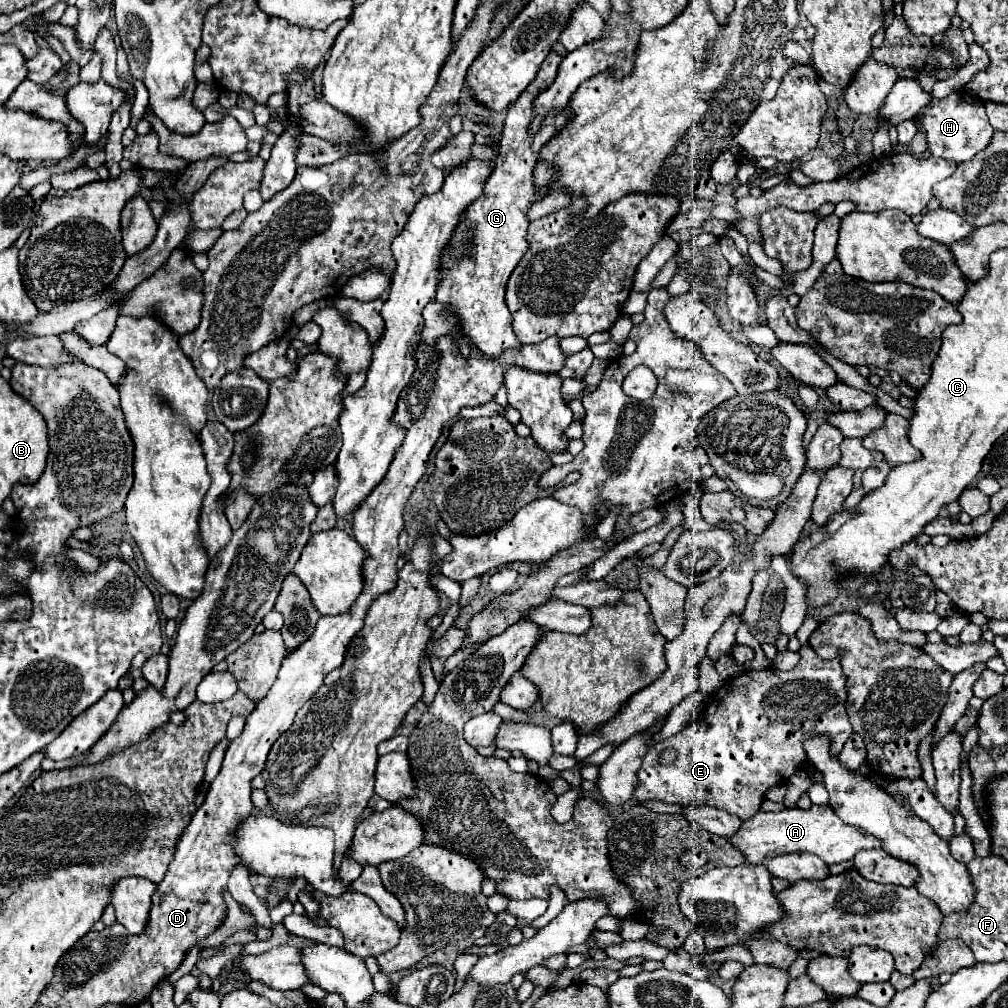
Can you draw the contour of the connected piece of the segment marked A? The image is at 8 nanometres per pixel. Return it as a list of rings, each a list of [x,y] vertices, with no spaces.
[[[812,805],[808,811],[800,807],[782,809],[778,813],[758,811],[754,817],[742,819],[740,829],[732,837],[728,837],[728,841],[736,845],[744,859],[752,865],[762,865],[764,859],[772,859],[784,853],[814,853],[824,863],[832,865],[854,859],[860,849],[880,847],[880,841],[876,841],[876,837],[854,829],[852,825],[846,825],[830,805]]]

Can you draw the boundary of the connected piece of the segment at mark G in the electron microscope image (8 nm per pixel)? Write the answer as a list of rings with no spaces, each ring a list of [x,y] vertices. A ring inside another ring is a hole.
[[[550,51],[548,57],[542,61],[536,79],[508,107],[496,165],[484,183],[484,193],[482,197],[472,201],[468,211],[464,211],[464,217],[460,217],[460,225],[456,225],[456,233],[452,233],[440,257],[436,301],[448,305],[448,309],[444,311],[458,317],[462,333],[470,337],[474,347],[492,357],[500,355],[504,349],[520,347],[520,341],[516,341],[516,333],[512,329],[512,315],[504,301],[504,291],[520,257],[524,257],[524,253],[528,251],[526,231],[530,221],[526,213],[532,203],[550,193],[548,185],[544,189],[538,189],[534,183],[534,167],[540,149],[552,137],[556,137],[560,129],[564,129],[570,117],[568,107],[564,107],[560,109],[560,113],[552,113],[552,117],[544,119],[544,125],[540,125],[540,133],[528,133],[528,125],[532,123],[532,101],[538,97],[538,93],[546,91],[554,83],[560,61],[562,55]]]

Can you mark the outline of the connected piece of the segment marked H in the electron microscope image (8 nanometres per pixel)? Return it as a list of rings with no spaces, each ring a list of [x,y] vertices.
[[[954,91],[952,95],[948,95],[946,99],[942,101],[936,101],[928,107],[922,109],[926,117],[920,119],[922,127],[926,129],[926,135],[928,135],[928,151],[934,155],[934,157],[944,157],[944,159],[950,159],[950,161],[956,161],[956,163],[962,163],[962,161],[970,161],[976,153],[980,153],[992,139],[992,125],[988,123],[988,117],[986,117],[986,111],[984,111],[984,105],[972,97],[968,97],[968,93],[960,93],[960,91]]]

